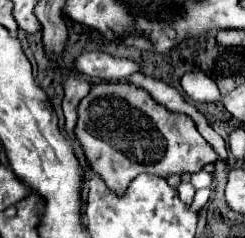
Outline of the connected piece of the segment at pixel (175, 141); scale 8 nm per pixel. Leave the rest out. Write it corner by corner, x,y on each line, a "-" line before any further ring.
131,82
93,84
89,94
77,106
75,136
83,146
83,156
95,174
115,190
125,194
131,180
139,174
167,178
171,174
195,174
205,164
215,162
217,154
199,134
195,122
167,110
151,98
151,94

